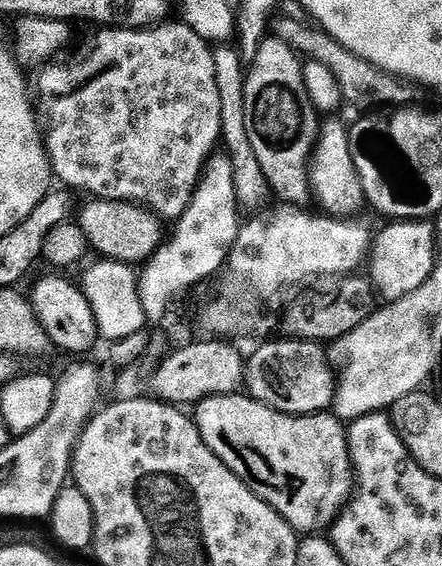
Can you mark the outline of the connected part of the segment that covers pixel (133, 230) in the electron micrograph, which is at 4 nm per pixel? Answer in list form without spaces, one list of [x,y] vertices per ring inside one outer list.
[[[96,199],[78,216],[80,228],[86,233],[89,248],[105,260],[143,265],[152,254],[160,250],[166,239],[166,231],[160,228],[161,220],[147,207],[127,201]]]

